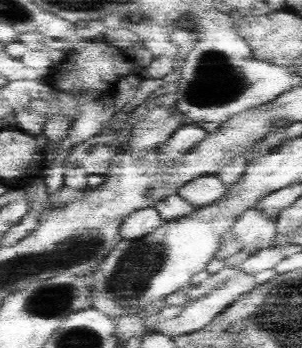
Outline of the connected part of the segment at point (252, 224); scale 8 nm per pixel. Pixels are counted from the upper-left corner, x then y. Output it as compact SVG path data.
M251 208L235 221L229 235L239 242L243 250L255 253L274 246L276 222L258 214L254 208Z

